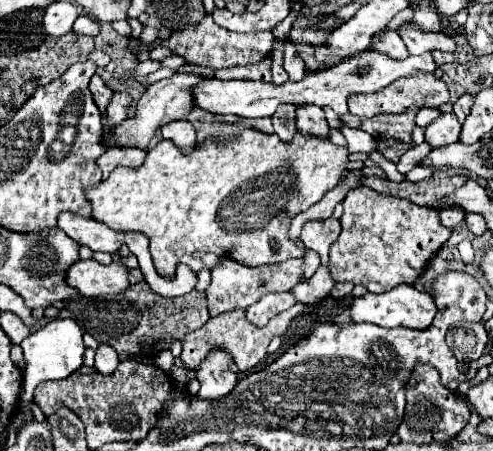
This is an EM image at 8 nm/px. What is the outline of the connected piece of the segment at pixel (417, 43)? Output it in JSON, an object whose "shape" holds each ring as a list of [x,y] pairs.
{"shape":[[[411,21],[399,25],[397,27],[397,33],[403,39],[403,43],[407,45],[409,53],[413,53],[413,55],[421,55],[421,53],[433,51],[433,49],[455,51],[455,41],[449,35],[423,31],[419,25],[413,25]]]}

